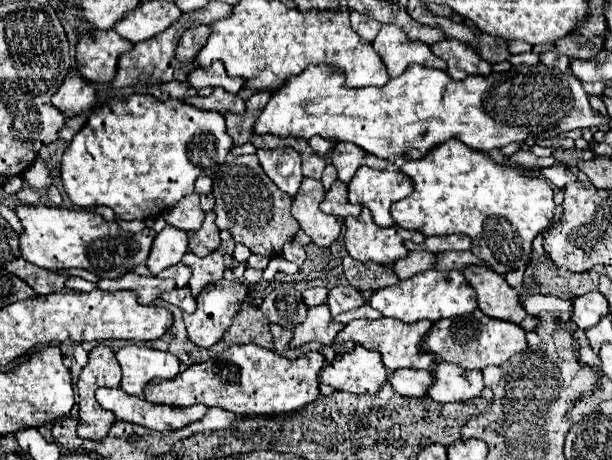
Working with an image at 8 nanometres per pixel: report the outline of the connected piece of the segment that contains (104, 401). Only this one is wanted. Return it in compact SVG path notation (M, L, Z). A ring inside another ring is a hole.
M99 388L95 398L99 406L111 410L117 420L133 422L151 430L177 430L195 420L201 420L207 412L207 408L201 404L189 408L149 404L145 398L129 396L121 388Z

